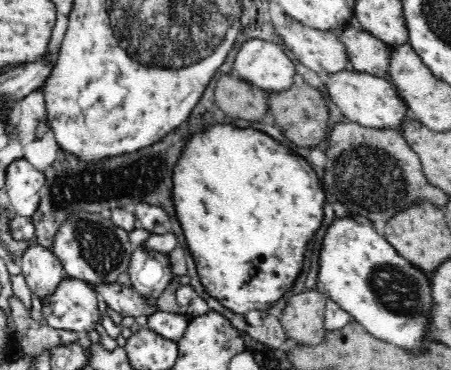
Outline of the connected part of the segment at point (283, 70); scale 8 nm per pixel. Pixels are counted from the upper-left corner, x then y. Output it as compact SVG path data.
M250 38L242 42L234 56L233 70L238 77L260 89L282 91L293 82L295 68L278 43Z

